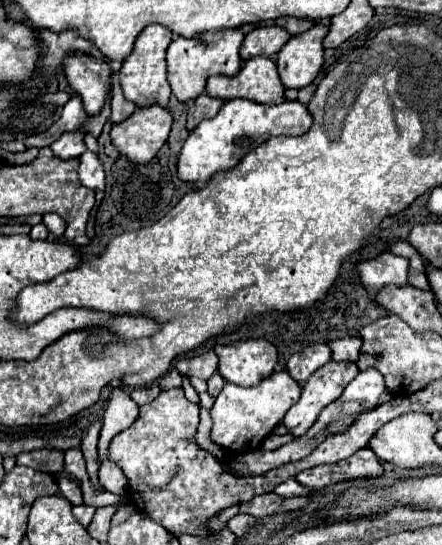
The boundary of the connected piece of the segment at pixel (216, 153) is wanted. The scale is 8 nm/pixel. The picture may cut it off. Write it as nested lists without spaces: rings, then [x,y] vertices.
[[[230,99],[222,105],[216,117],[202,121],[186,139],[180,159],[178,177],[182,181],[210,181],[214,173],[234,169],[240,157],[278,135],[304,135],[312,127],[312,115],[300,101],[284,101],[280,105],[262,105],[250,99]]]

